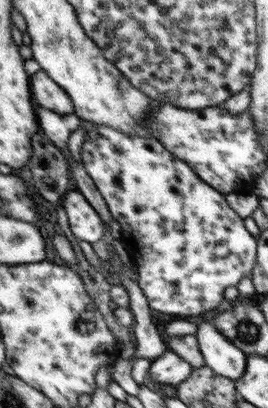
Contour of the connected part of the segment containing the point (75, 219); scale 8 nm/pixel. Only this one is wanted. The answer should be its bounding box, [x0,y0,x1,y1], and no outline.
[61,188,106,244]

